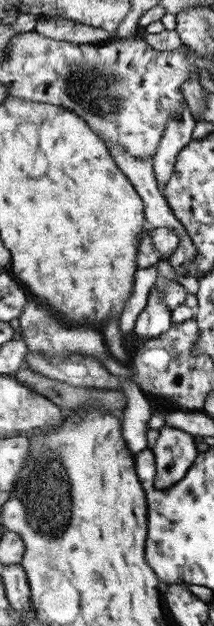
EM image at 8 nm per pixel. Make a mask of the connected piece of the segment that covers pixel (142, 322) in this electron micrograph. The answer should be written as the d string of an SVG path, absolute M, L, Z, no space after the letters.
M154 288L149 295L146 308L137 318L133 331L150 339L165 334L174 324L173 310L163 300L163 289Z

